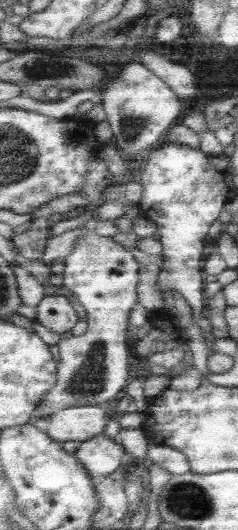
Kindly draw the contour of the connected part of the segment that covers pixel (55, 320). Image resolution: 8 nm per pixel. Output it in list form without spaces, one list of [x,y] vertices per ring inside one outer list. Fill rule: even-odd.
[[[67,295],[47,296],[37,308],[37,321],[55,333],[69,333],[81,321]]]

